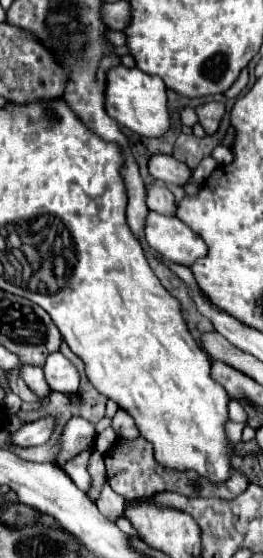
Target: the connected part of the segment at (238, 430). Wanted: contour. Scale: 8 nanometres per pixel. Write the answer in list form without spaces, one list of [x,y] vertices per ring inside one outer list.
[[[230,420],[225,424],[225,432],[232,443],[235,444],[241,441],[242,432],[245,425],[246,423],[235,423]]]

